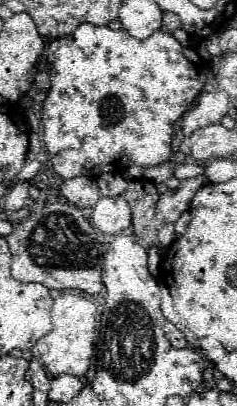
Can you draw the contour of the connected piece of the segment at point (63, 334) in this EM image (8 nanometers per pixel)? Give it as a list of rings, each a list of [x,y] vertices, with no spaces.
[[[63,292],[53,300],[53,308],[51,308],[53,330],[45,338],[41,338],[31,350],[33,356],[43,362],[49,378],[55,378],[61,374],[73,374],[81,378],[87,374],[89,362],[93,358],[95,316],[97,316],[95,304],[89,298],[79,296],[75,292]]]

